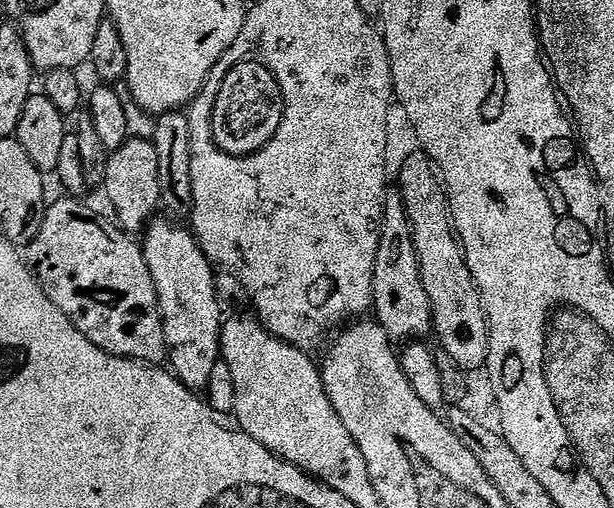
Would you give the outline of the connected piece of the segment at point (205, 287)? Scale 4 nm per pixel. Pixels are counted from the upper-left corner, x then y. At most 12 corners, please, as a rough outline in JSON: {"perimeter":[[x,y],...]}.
{"perimeter":[[191,229],[142,238],[170,369],[207,391],[220,357],[217,271]]}

